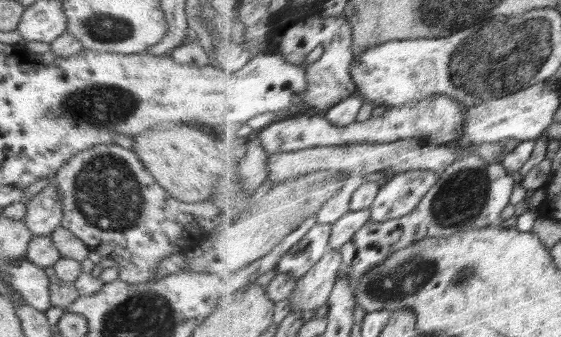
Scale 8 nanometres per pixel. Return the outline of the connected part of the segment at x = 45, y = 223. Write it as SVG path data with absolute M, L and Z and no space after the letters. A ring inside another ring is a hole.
M50 179L49 186L38 192L25 206L27 213L24 220L32 236L50 237L61 228L63 206L54 179Z

